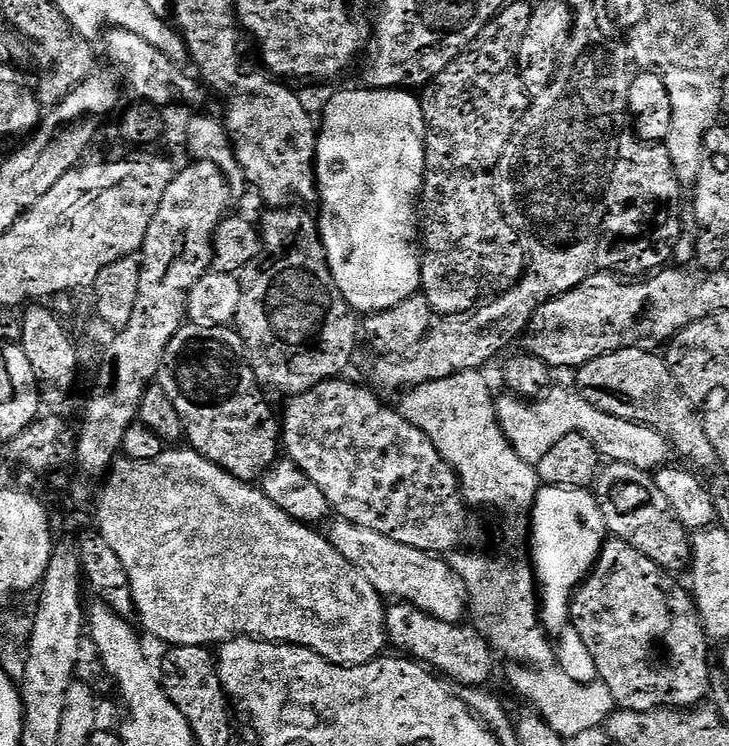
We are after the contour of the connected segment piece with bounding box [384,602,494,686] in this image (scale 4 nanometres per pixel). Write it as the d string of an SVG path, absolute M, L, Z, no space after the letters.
M403 602L393 603L384 618L387 643L391 647L393 644L397 653L435 670L441 677L449 676L456 684L484 686L492 666L493 649L474 627L464 627L460 624L446 624L419 612L412 604Z

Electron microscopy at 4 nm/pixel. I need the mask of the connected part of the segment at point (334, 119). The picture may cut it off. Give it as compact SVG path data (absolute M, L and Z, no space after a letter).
M359 86L353 92L340 92L328 100L324 108L324 121L318 124L316 137L316 190L320 200L320 240L324 243L324 256L328 259L327 271L332 273L332 282L340 293L343 303L356 314L385 312L421 291L420 256L418 255L418 201L420 187L424 185L426 150L424 149L424 115L419 99L408 90L369 90Z

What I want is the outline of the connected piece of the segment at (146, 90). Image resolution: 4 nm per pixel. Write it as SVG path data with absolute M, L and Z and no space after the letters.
M109 28L102 36L104 42L104 52L108 55L107 63L115 66L122 73L123 79L137 92L141 101L154 104L157 108L167 109L167 104L176 104L180 96L189 104L192 110L200 110L204 104L204 92L206 88L199 79L191 80L185 69L170 62L165 54L150 46L149 42L135 34L130 34L127 30Z

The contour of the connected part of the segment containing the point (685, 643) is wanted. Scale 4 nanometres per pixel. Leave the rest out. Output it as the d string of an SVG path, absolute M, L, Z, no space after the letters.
M615 538L604 541L604 548L600 551L596 564L583 584L576 589L572 597L570 609L570 624L574 629L574 635L579 638L581 644L590 650L590 658L594 660L598 680L610 688L616 708L626 712L655 712L657 709L671 708L673 710L692 710L705 703L704 695L708 692L708 644L709 637L704 635L704 627L700 625L699 615L696 613L696 601L687 591L672 585L673 577L663 574L662 569L650 558L646 558L638 550L634 550L626 542Z

